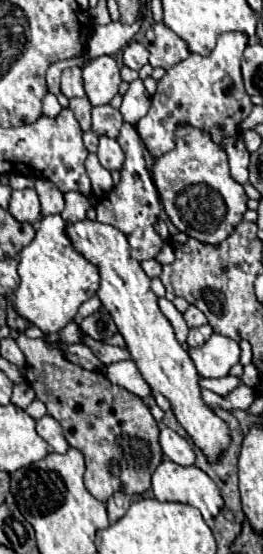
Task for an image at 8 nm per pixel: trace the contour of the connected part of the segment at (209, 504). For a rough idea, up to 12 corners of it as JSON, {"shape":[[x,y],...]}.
{"shape":[[169,459],[153,473],[157,501],[197,507],[209,527],[221,493],[195,465]]}

